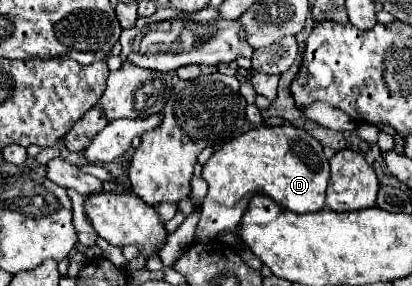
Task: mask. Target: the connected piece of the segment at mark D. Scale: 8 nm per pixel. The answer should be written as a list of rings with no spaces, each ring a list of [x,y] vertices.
[[[291,124],[259,126],[233,138],[211,154],[203,166],[209,192],[201,204],[201,218],[195,230],[195,242],[209,242],[223,230],[237,232],[241,216],[255,194],[267,194],[277,204],[305,214],[319,212],[325,204],[325,192],[330,179],[329,160],[321,144],[305,130]]]

